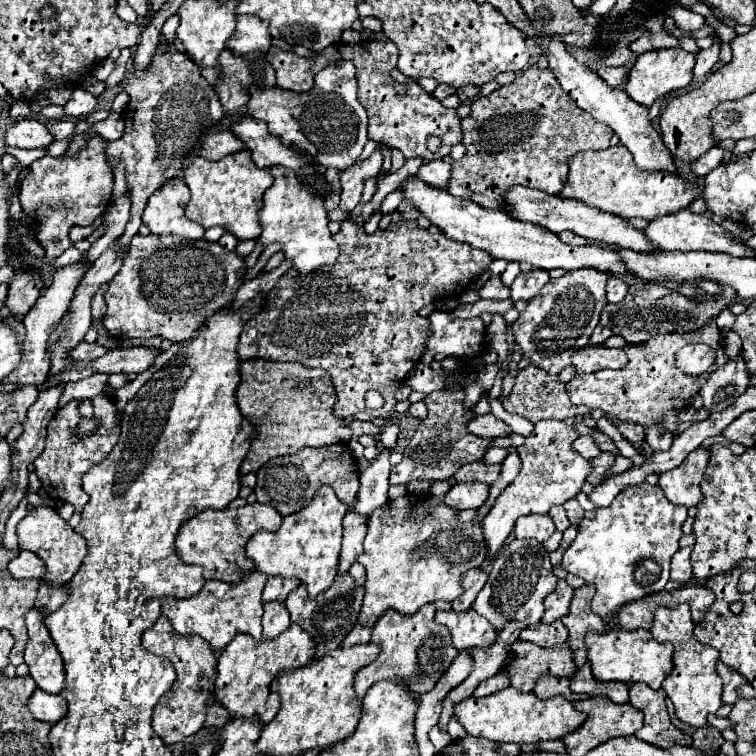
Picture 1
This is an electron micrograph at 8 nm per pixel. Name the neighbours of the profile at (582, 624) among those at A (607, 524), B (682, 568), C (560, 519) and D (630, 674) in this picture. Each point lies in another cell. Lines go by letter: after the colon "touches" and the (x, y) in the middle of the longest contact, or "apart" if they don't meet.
A: touches (592, 599)
B: apart
C: apart
D: touches (584, 643)

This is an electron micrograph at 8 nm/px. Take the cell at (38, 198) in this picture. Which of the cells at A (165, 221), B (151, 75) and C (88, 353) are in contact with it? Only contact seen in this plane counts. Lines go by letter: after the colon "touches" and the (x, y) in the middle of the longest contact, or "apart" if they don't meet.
A: apart
B: touches (106, 158)
C: apart

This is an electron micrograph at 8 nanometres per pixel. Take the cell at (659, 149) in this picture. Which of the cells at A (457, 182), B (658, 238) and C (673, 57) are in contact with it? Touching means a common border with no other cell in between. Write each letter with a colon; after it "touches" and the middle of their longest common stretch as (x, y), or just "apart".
A: touches (577, 104)
B: apart
C: touches (633, 100)

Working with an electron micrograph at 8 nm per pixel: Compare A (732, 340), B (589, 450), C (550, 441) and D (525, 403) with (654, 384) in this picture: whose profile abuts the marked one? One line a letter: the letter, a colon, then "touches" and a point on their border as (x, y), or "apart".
A: touches (723, 348)
B: apart
C: apart
D: touches (573, 402)

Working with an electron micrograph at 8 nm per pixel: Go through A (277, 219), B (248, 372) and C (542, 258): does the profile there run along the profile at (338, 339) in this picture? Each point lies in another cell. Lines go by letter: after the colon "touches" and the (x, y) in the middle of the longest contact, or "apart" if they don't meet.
A: touches (321, 268)
B: touches (319, 369)
C: touches (468, 244)

